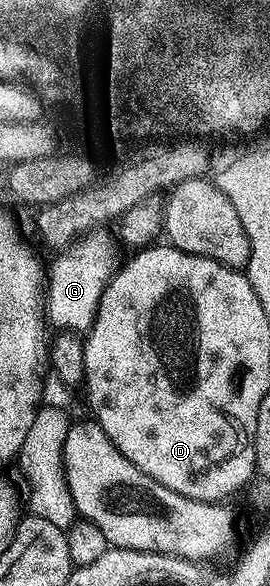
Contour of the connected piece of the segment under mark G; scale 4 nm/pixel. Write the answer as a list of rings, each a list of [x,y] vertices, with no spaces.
[[[94,229],[83,234],[65,248],[48,267],[48,282],[44,287],[44,306],[51,324],[58,329],[88,329],[94,324],[94,318],[100,305],[100,297],[116,270],[114,262],[118,251],[114,248],[114,239],[104,229]]]

